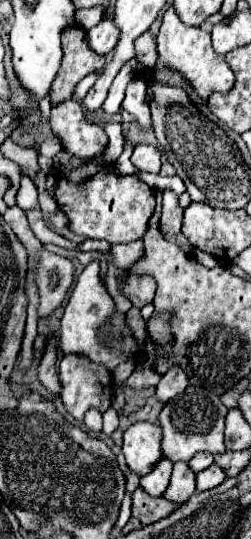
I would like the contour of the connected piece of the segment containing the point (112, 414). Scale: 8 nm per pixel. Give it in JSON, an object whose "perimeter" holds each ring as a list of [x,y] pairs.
{"perimeter":[[[110,407],[102,417],[104,417],[104,429],[102,429],[102,431],[104,431],[106,435],[112,435],[112,433],[116,431],[116,427],[118,427],[118,413]]]}

